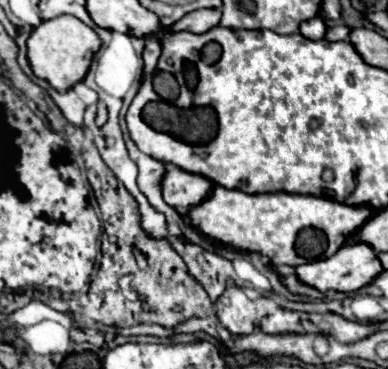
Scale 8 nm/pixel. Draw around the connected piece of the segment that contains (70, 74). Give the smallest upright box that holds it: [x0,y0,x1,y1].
[28,16,102,92]

